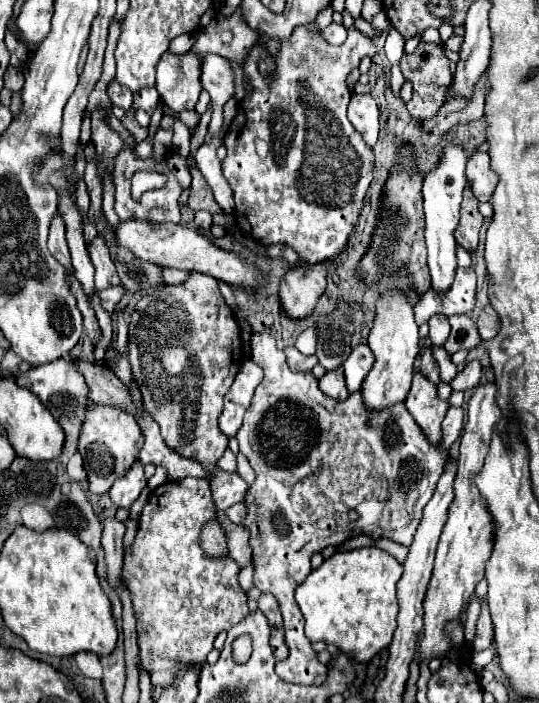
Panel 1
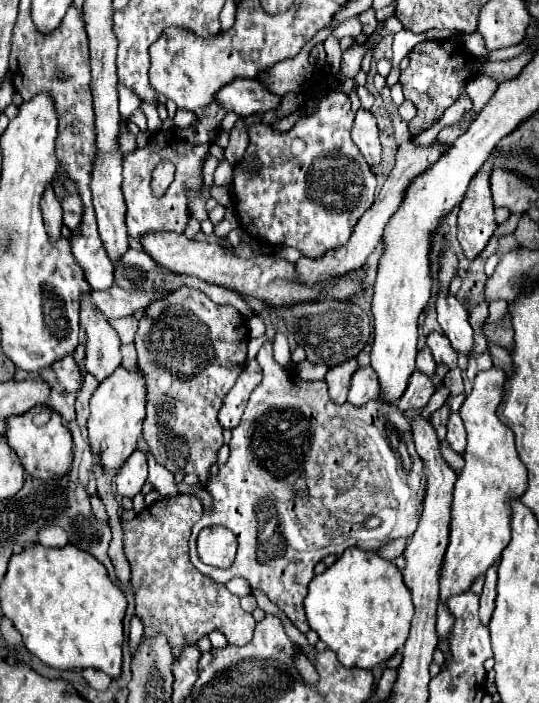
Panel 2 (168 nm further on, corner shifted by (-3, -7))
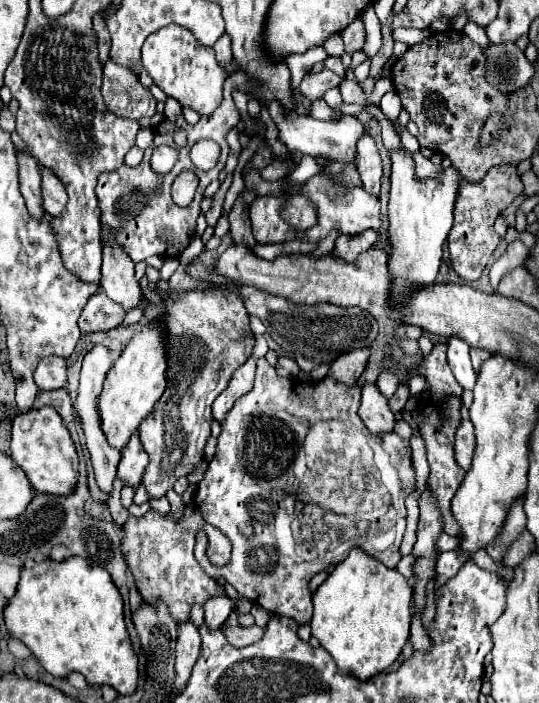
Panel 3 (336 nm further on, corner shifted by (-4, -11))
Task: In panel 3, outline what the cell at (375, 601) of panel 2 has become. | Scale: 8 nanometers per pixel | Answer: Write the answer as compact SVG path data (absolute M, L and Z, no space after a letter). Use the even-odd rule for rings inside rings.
M353 549L313 593L311 633L333 655L339 673L371 679L399 657L409 639L411 595L413 589L401 573L365 555L363 549Z

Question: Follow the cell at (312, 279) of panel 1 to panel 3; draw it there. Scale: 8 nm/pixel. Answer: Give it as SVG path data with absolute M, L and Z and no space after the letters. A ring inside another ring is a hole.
M367 229L361 235L341 235L341 237L337 237L331 255L335 255L335 259L353 261L353 259L357 259L359 253L367 251L375 241L377 241L375 229Z

